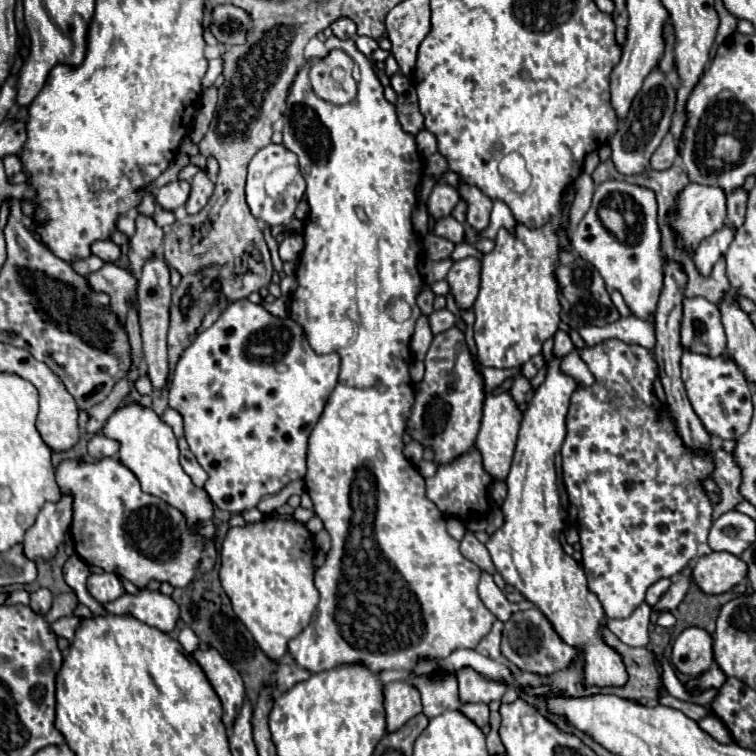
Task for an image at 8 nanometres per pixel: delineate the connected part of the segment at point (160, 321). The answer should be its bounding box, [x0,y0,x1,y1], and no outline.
[138,258,170,388]

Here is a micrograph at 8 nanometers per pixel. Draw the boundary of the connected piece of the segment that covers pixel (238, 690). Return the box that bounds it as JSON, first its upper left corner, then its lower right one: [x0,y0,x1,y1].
[194,648,246,730]

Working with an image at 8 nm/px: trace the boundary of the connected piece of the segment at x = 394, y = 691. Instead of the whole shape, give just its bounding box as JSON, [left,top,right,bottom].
[384,680,422,732]

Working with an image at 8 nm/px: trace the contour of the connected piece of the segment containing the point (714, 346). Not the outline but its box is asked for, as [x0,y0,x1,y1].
[680,298,726,356]

